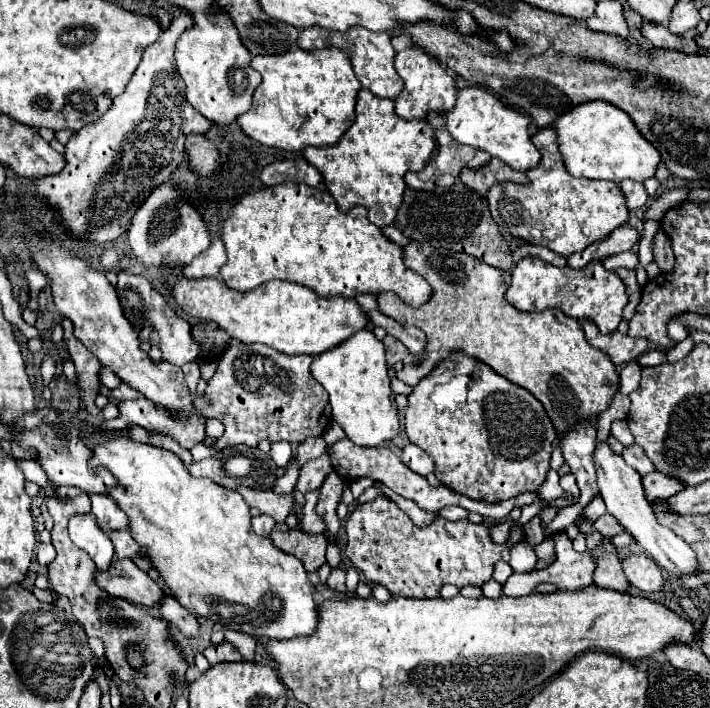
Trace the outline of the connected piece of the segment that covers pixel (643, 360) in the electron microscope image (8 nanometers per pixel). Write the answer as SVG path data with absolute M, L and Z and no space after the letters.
M652 349L652 351L646 351L644 355L640 355L638 363L644 367L644 365L662 365L666 363L666 353L664 351L658 351L658 349Z

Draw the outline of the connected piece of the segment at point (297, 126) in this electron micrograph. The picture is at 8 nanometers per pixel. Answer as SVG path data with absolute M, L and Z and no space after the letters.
M296 49L284 55L258 55L252 59L252 67L262 75L262 83L254 91L250 111L240 115L238 123L254 141L284 151L326 147L336 145L354 123L356 93L362 85L346 53Z

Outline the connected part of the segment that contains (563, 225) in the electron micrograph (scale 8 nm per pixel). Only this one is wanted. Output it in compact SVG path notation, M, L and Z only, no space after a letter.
M552 127L538 131L532 137L532 143L540 151L542 159L538 167L528 171L528 177L526 173L520 173L506 163L500 163L500 159L492 159L486 167L478 171L466 167L460 173L460 181L464 185L472 187L480 195L488 193L490 213L504 233L522 237L528 243L548 245L554 253L570 257L576 251L584 251L590 243L602 239L610 231L626 225L626 221L630 219L630 209L626 207L626 197L618 183L572 177L562 163L562 155L556 143L556 131Z

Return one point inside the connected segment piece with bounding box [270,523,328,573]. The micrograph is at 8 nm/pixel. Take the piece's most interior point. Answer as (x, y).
(311, 549)

